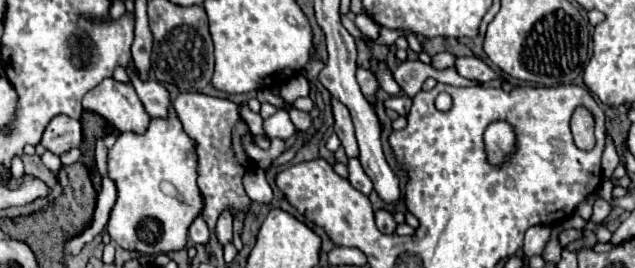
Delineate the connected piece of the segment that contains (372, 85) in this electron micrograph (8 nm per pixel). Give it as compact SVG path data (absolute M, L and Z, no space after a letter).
M358 68L358 72L356 72L356 78L358 78L358 84L360 84L360 88L362 88L362 94L366 96L366 100L374 106L376 104L376 92L378 92L378 88L380 88L380 82L378 82L378 78L376 78L376 74L372 72L372 70L366 70L366 68Z

